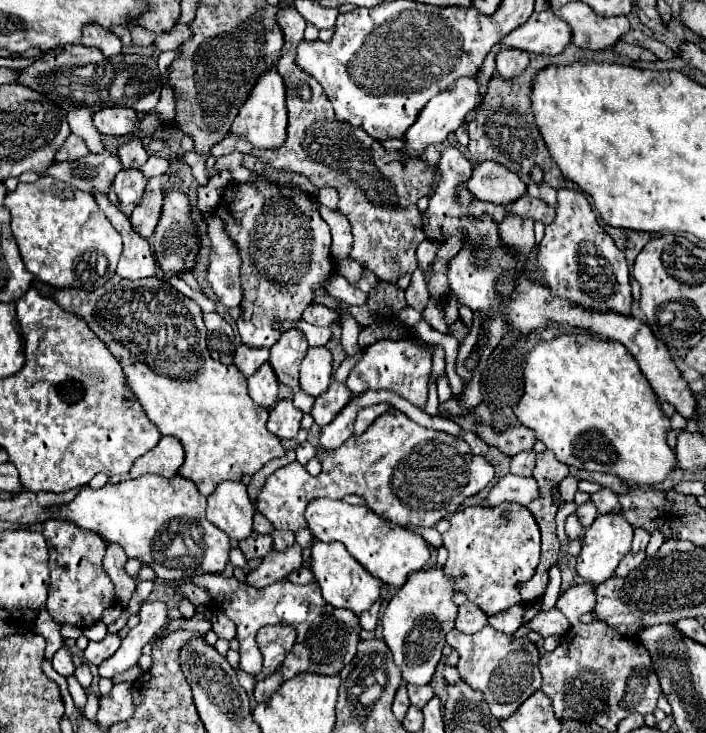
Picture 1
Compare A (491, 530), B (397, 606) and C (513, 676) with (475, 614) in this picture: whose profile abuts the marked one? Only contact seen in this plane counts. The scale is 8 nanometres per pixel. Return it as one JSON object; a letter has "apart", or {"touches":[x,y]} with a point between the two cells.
{"A":{"touches":[479,607]},"B":{"touches":[455,617]},"C":{"touches":[470,633]}}

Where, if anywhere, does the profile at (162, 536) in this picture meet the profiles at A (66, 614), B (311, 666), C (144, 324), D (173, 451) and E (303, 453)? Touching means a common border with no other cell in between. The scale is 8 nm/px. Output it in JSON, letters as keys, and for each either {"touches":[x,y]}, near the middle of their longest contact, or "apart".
{"A":{"touches":[79,527]},"B":{"touches":[205,573]},"C":{"touches":[193,483]},"D":{"touches":[153,473]},"E":"apart"}

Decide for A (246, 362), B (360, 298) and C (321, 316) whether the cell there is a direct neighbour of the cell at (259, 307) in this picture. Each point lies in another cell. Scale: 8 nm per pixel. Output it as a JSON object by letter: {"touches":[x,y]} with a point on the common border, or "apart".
{"A":{"touches":[255,347]},"B":{"touches":[329,279]},"C":{"touches":[304,309]}}

